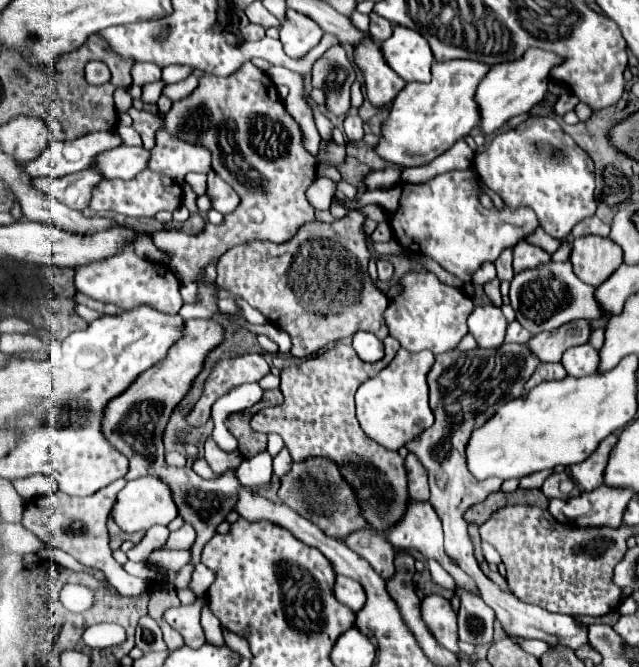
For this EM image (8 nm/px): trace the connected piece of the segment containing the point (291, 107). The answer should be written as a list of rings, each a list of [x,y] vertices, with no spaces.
[[[279,66],[269,68],[267,75],[273,83],[283,83],[289,88],[289,96],[285,100],[285,106],[305,134],[305,142],[303,142],[305,148],[311,154],[317,154],[317,150],[319,150],[317,146],[321,142],[321,136],[319,136],[315,120],[313,120],[313,110],[307,102],[307,92],[305,92],[305,86],[303,86],[303,78],[295,72],[291,72],[287,68],[279,68]]]

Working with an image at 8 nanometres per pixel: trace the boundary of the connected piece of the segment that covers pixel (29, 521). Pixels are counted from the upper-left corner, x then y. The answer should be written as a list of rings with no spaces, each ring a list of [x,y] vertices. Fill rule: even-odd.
[[[119,478],[111,482],[109,486],[97,490],[97,494],[79,498],[79,496],[69,496],[63,492],[45,496],[45,498],[35,498],[27,502],[25,514],[21,524],[31,530],[37,538],[41,538],[49,548],[59,548],[73,558],[77,558],[85,566],[95,566],[107,574],[107,580],[111,586],[117,588],[119,594],[123,596],[139,596],[143,590],[147,590],[147,582],[143,578],[129,576],[111,556],[109,548],[109,532],[107,532],[107,516],[109,510],[117,498],[117,492],[127,484],[125,478]]]

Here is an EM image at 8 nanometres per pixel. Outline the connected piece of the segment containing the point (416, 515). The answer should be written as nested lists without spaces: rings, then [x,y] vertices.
[[[427,500],[427,502],[415,502],[413,506],[409,506],[407,514],[403,516],[403,520],[397,522],[397,524],[389,530],[387,540],[389,540],[395,548],[399,548],[399,550],[415,548],[415,550],[419,550],[427,560],[429,560],[429,558],[437,560],[437,562],[453,576],[457,588],[469,590],[471,594],[477,594],[477,596],[479,596],[479,590],[477,590],[475,582],[473,582],[467,574],[463,574],[463,572],[451,562],[451,558],[445,554],[445,550],[443,550],[443,530],[441,530],[441,520],[439,520],[439,516],[437,516],[437,512],[433,510],[433,506],[431,506],[429,500]]]

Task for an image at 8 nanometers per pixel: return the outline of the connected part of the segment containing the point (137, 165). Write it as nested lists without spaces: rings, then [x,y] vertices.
[[[119,146],[109,150],[107,154],[99,154],[99,158],[95,158],[93,166],[101,168],[101,174],[105,178],[121,178],[121,180],[131,180],[135,178],[141,170],[147,168],[149,164],[149,156],[151,152],[141,148],[133,148],[133,146]]]

